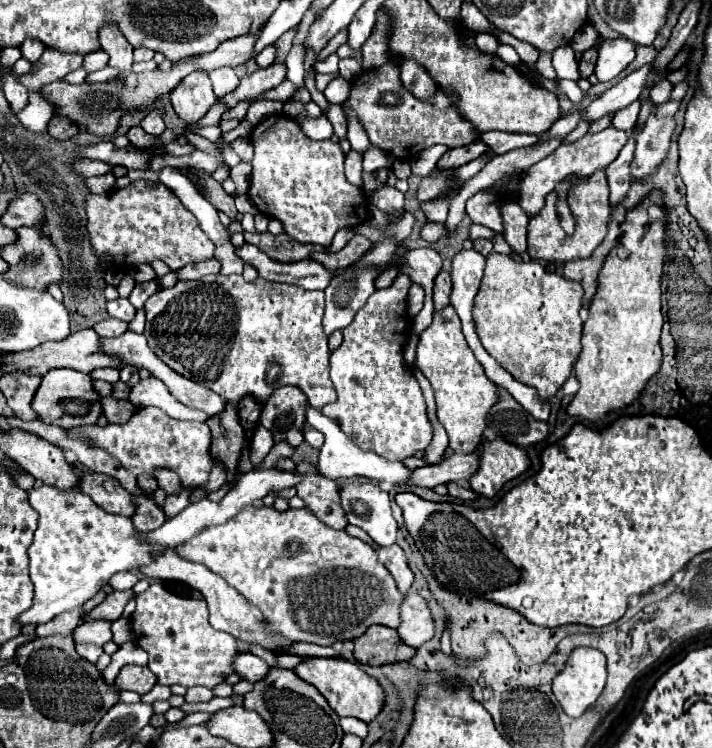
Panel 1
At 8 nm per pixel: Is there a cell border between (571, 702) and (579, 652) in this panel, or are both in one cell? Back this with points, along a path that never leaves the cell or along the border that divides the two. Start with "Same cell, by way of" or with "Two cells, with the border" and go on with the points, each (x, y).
Same cell, by way of (577, 678)

